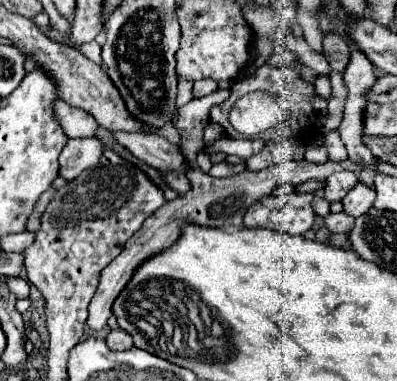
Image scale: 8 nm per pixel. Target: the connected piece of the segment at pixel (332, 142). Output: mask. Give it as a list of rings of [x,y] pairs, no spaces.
[[[332,130],[332,132],[328,132],[328,134],[326,134],[324,148],[328,150],[328,158],[330,158],[330,160],[348,160],[348,158],[346,158],[344,144],[342,144],[342,140],[340,140],[338,130]]]

